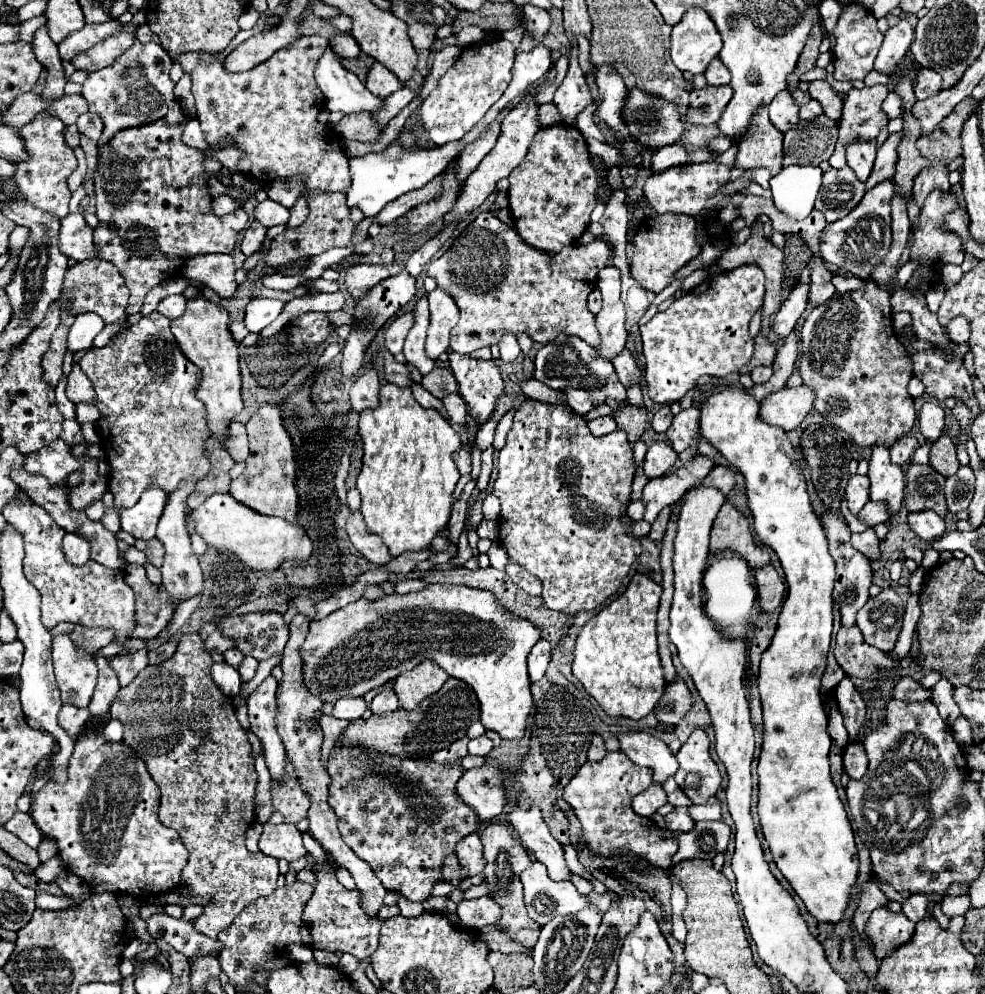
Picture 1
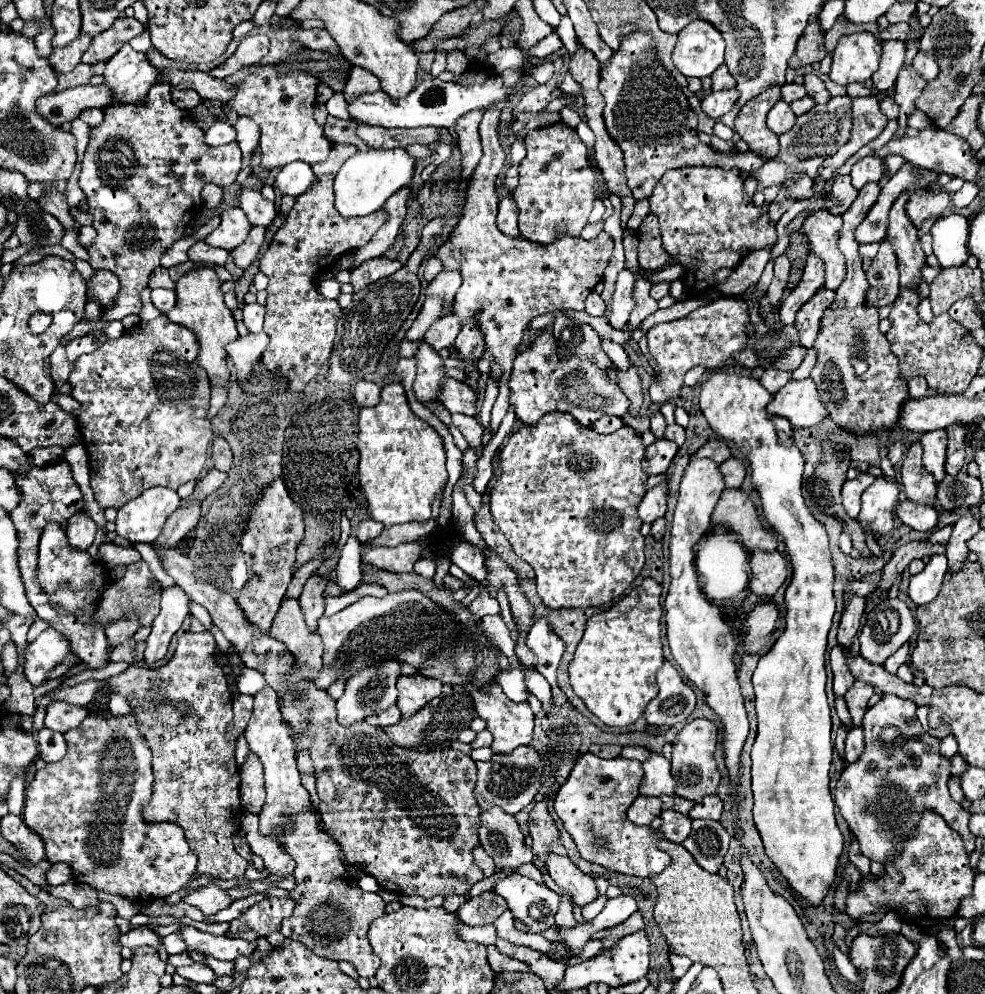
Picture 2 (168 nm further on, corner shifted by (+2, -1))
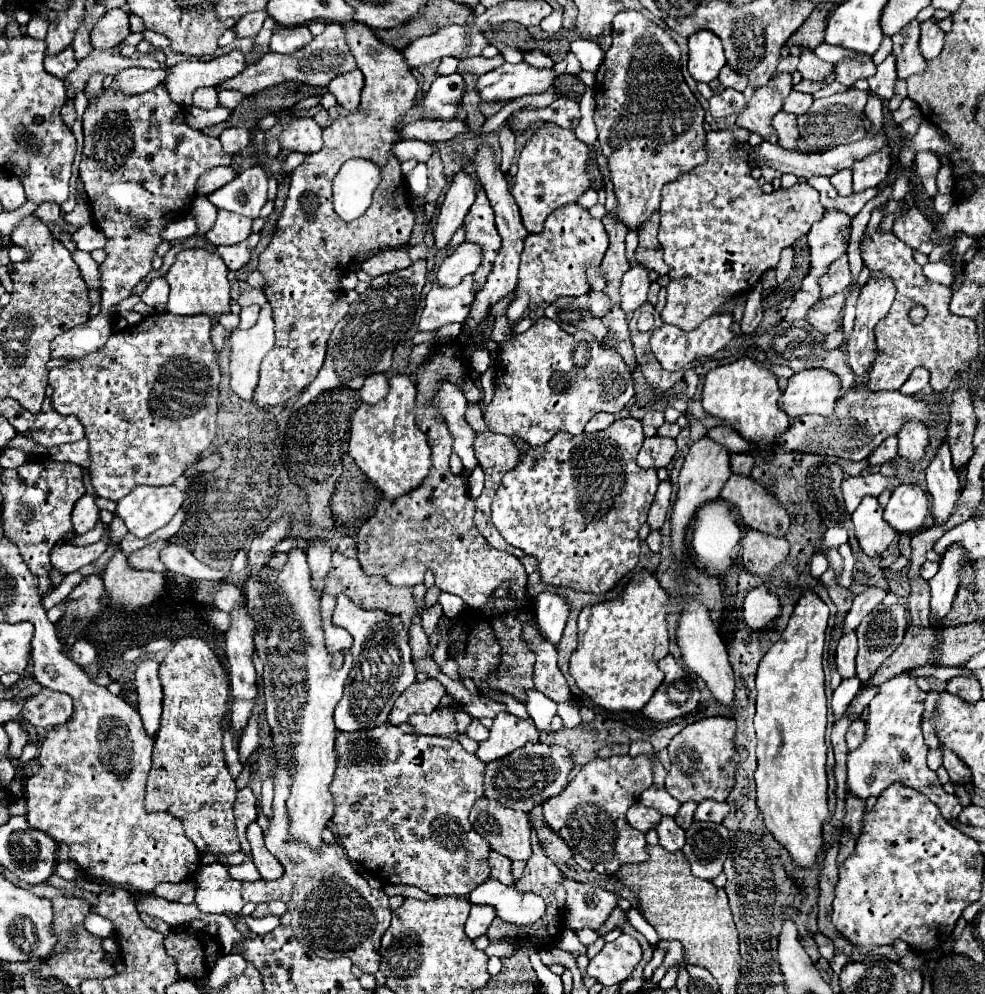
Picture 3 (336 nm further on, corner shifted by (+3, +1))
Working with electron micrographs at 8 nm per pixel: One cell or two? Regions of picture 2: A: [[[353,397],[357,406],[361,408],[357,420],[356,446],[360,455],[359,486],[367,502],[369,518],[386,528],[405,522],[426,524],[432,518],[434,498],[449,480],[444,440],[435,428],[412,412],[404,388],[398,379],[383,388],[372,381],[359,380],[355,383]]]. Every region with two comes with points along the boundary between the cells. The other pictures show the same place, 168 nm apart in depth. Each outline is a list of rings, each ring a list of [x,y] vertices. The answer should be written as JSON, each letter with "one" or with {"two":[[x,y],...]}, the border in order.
{"A":{"two":[[381,388],[378,403],[361,408]]}}

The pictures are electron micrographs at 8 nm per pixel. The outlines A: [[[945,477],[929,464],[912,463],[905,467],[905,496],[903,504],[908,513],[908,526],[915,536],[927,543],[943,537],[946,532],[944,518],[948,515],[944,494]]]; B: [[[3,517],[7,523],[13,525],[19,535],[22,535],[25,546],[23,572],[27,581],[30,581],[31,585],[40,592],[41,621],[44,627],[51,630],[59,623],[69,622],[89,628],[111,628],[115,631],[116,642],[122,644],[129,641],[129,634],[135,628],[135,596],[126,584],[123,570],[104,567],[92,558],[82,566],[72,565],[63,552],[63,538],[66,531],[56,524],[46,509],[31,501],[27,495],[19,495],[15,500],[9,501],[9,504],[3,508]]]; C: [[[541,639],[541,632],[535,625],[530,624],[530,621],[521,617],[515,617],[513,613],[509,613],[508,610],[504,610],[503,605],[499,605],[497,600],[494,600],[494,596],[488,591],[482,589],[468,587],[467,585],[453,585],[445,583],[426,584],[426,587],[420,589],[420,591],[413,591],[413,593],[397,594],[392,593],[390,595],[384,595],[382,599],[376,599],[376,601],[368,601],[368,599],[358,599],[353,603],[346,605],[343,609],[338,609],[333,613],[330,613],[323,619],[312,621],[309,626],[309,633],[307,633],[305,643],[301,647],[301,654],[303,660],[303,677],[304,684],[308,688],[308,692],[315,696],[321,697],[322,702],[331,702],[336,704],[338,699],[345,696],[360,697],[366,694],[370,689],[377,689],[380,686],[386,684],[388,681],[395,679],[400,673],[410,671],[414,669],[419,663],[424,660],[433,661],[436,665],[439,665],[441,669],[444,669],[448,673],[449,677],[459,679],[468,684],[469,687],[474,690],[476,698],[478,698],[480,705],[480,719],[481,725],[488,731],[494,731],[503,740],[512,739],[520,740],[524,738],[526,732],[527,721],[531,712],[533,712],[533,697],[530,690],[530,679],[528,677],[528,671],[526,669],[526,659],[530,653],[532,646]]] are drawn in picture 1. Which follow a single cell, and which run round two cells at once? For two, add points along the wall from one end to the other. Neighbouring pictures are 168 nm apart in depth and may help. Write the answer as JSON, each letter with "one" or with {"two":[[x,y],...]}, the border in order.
{"A":{"two":[[910,512],[929,508],[943,518]]},"B":"one","C":"one"}

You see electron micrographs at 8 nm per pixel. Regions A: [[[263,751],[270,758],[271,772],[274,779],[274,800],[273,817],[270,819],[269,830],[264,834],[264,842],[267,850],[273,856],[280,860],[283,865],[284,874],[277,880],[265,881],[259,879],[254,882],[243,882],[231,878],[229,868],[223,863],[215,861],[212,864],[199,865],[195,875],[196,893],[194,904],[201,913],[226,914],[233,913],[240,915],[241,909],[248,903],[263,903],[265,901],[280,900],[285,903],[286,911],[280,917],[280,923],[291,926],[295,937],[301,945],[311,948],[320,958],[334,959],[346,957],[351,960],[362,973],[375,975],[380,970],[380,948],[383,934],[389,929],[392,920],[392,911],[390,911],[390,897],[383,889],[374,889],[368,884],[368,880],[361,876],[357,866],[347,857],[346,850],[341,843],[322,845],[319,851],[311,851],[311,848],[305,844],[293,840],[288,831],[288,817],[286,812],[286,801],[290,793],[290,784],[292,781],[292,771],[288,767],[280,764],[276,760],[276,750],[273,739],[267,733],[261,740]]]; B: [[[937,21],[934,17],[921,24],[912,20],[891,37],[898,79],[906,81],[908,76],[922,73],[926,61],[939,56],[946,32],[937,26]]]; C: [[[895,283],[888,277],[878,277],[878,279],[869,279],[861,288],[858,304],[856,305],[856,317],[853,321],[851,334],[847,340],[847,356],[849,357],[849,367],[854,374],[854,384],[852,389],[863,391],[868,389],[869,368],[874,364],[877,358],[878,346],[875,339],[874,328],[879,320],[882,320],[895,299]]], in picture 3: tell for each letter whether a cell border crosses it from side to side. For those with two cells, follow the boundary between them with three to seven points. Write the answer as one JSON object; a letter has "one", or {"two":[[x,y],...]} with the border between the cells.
{"A":"one","B":{"two":[[920,24],[919,49],[925,61]]},"C":"one"}

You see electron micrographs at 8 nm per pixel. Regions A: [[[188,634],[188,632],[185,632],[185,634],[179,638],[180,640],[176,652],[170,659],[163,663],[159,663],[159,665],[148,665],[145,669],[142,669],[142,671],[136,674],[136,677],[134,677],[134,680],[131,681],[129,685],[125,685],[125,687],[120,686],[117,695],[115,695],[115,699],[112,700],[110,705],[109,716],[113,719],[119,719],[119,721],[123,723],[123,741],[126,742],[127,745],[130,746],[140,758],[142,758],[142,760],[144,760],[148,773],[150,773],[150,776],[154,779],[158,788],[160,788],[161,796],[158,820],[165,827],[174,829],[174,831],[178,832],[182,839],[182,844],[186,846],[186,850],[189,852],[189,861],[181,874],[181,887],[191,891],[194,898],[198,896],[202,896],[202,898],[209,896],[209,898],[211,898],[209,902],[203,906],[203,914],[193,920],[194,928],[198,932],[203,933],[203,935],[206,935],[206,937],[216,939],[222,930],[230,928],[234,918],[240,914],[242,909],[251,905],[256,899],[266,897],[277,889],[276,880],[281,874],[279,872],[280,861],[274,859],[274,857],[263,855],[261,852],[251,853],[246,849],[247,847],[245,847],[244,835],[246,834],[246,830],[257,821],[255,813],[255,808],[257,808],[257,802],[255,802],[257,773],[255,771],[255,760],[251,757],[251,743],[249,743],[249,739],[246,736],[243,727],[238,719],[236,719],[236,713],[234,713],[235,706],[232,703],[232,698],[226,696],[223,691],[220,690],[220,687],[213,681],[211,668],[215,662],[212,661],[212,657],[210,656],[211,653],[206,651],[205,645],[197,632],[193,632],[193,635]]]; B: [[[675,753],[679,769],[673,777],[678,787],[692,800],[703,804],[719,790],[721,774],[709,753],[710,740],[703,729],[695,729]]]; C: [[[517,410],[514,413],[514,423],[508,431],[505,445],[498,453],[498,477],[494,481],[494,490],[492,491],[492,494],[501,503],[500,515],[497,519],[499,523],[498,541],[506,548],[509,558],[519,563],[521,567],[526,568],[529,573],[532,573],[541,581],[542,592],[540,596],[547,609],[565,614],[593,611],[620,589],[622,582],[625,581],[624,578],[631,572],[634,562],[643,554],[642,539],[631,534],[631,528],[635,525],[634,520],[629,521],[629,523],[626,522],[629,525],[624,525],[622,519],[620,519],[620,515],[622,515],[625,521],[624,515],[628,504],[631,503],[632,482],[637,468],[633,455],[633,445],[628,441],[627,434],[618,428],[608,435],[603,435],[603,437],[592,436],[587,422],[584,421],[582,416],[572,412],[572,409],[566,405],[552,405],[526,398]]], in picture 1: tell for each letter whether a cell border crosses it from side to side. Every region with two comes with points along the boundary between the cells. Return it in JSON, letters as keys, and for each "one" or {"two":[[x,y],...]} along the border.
{"A":"one","B":"one","C":"one"}

